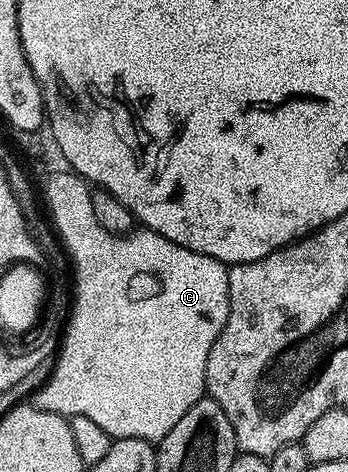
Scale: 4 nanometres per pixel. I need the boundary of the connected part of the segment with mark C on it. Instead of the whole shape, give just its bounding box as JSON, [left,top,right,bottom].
[34,170,230,442]

